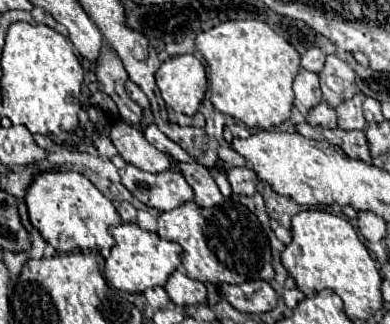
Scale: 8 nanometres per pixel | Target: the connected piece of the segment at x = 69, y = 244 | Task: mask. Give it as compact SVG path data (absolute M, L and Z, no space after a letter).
M75 170L37 172L25 190L25 206L31 224L39 230L43 240L59 252L111 248L115 240L109 234L109 226L123 224L113 202L105 198L85 174Z

